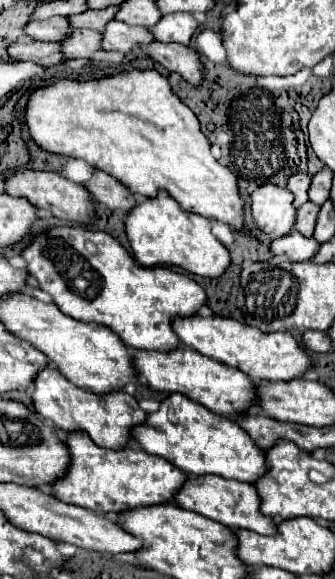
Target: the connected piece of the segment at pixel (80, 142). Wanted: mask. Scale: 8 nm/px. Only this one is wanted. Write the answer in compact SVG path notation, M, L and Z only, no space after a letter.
M132 70L96 82L58 80L32 92L26 116L32 138L44 150L90 162L98 170L112 174L126 188L134 190L134 194L140 194L142 200L156 198L158 192L164 190L180 204L182 210L220 220L232 230L250 234L244 222L244 200L238 192L238 178L226 166L216 162L206 136L200 132L198 118L186 104L182 104L182 100L170 90L168 80L156 70Z

